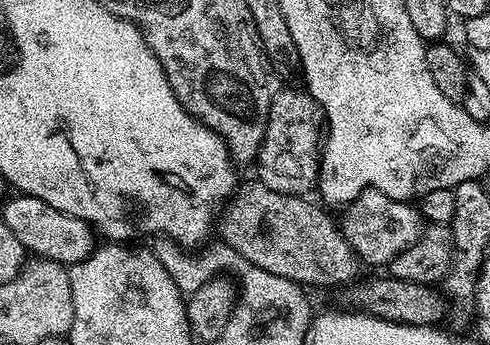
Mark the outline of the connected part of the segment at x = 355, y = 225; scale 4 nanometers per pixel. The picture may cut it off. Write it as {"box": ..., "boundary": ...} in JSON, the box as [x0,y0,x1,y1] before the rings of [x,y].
{"box":[339,188,423,267],"boundary":[[[366,188],[361,191],[361,195],[344,207],[342,218],[339,218],[339,229],[344,234],[349,246],[357,253],[362,263],[373,266],[388,267],[395,256],[399,256],[420,236],[423,229],[423,219],[416,205],[394,196],[381,188]]]}

